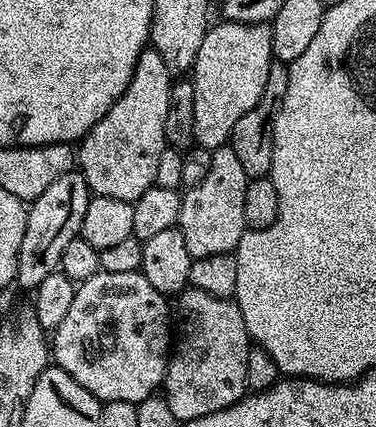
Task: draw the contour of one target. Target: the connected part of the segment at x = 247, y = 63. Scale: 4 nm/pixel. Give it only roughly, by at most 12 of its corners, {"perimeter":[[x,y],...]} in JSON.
{"perimeter":[[219,21],[189,75],[198,146],[261,101],[268,24]]}

